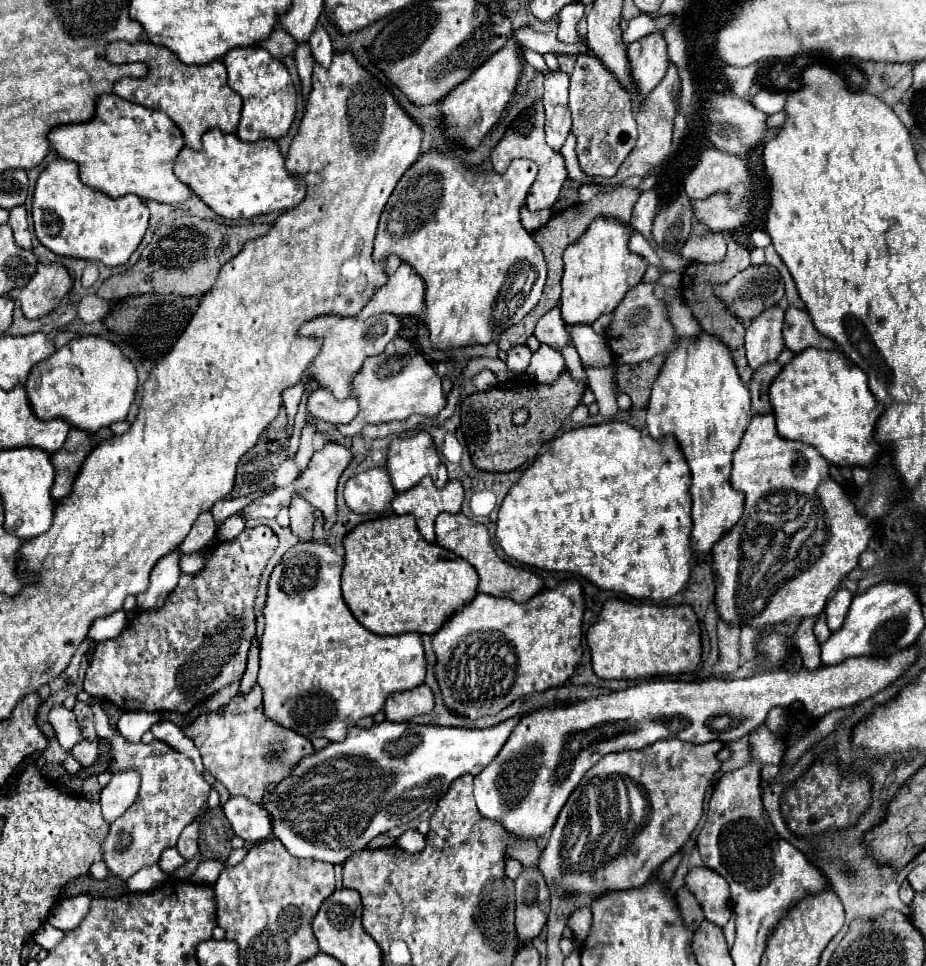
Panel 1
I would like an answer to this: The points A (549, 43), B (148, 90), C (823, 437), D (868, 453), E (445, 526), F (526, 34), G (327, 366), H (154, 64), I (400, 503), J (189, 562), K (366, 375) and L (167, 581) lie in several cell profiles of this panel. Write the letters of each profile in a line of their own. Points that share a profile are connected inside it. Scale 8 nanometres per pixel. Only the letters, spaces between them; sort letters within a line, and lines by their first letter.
A F
B H
C D
E
G
I
J
K
L

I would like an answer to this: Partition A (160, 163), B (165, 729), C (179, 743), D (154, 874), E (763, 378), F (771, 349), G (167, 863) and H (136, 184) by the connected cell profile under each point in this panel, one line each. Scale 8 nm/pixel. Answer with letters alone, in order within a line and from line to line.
A H
B C
D
E
F
G

